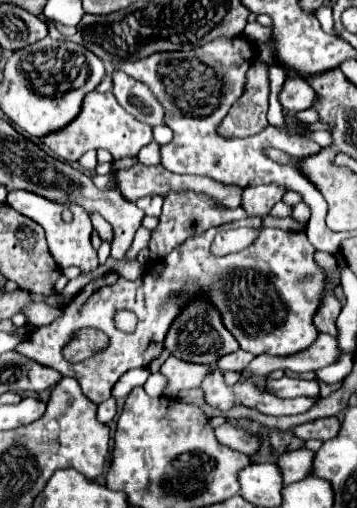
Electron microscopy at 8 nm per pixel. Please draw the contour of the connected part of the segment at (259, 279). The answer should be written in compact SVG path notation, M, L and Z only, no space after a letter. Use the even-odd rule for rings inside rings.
M245 218L239 222L223 224L219 228L211 228L201 236L193 236L181 244L181 248L173 250L165 256L165 270L161 274L145 274L129 282L117 272L103 274L93 278L81 292L63 306L63 316L57 318L51 326L37 328L23 344L17 344L17 352L29 356L31 360L55 368L61 376L75 378L83 394L95 404L105 402L111 396L113 384L131 368L149 366L153 358L157 358L163 350L165 332L173 316L177 316L179 306L185 302L187 292L205 292L213 304L217 304L223 324L233 332L239 346L255 356L273 354L273 356L291 356L307 350L315 340L319 330L313 324L313 316L321 306L321 294L325 290L333 290L341 282L341 264L337 264L333 274L327 274L317 266L317 278L313 278L315 270L315 248L307 240L305 232L285 232L279 228L263 228L257 240L237 254L213 256L209 246L217 232L251 226L261 228L261 218ZM117 310L133 310L139 314L139 326L135 332L127 334L115 328L113 314ZM81 328L95 328L109 336L109 346L81 362L69 362L61 350L71 340L71 334Z

